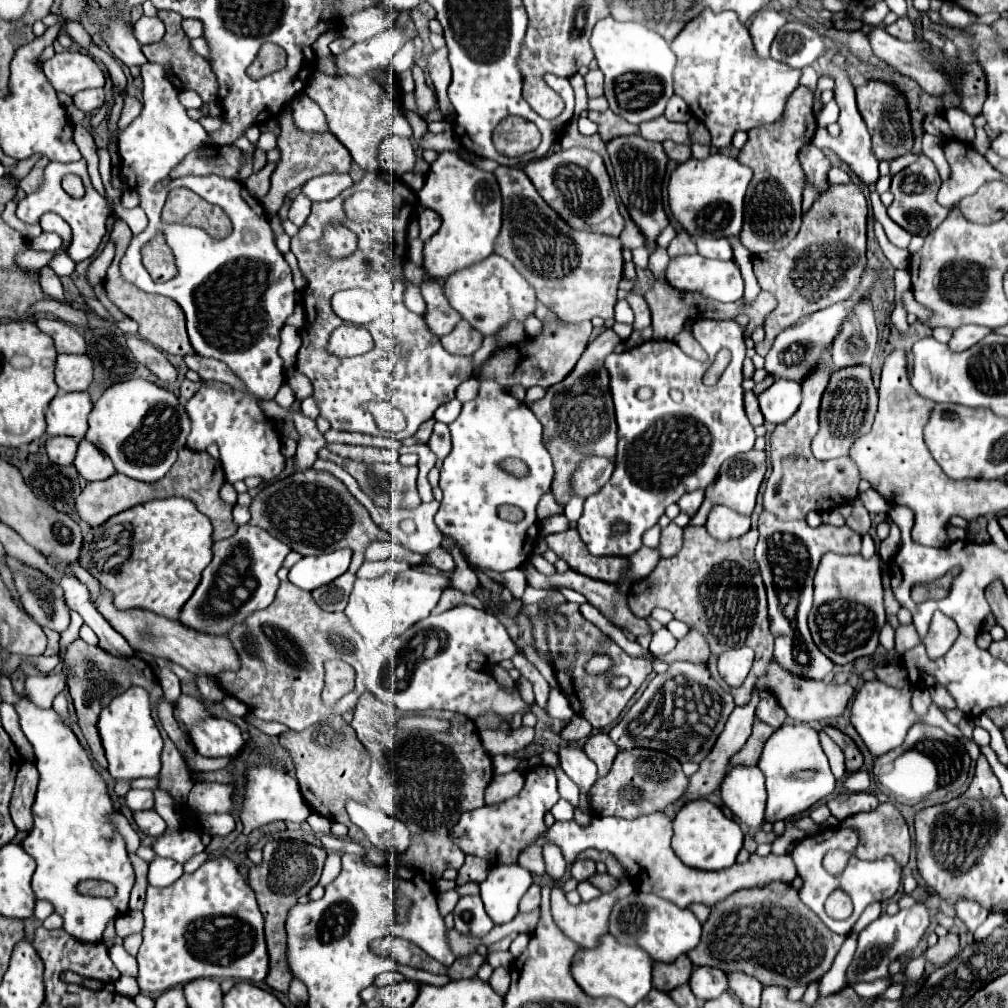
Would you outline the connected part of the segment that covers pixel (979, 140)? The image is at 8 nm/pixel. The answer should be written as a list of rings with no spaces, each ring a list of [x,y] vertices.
[[[977,128],[975,132],[976,136],[975,140],[973,140],[973,148],[980,154],[985,154],[985,150],[987,150],[990,143],[987,132],[985,132],[984,128]]]

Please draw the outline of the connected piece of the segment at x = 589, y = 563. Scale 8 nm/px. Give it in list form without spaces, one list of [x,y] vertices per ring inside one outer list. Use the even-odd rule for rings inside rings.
[[[569,528],[567,532],[561,534],[545,536],[545,544],[549,550],[561,556],[573,570],[589,578],[617,582],[627,566],[627,558],[621,556],[593,556],[587,550],[587,546],[583,546],[583,540],[579,538],[579,532],[575,528]],[[613,566],[615,566],[615,574],[611,574]]]

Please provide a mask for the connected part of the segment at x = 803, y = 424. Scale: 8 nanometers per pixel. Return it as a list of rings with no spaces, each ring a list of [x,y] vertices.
[[[827,352],[817,368],[805,378],[803,386],[803,402],[795,416],[787,420],[785,424],[779,424],[775,432],[771,434],[771,476],[767,480],[763,506],[765,510],[771,510],[783,520],[789,518],[805,518],[807,512],[827,512],[833,508],[839,508],[843,504],[849,504],[857,496],[857,484],[859,484],[859,470],[855,462],[849,456],[819,462],[811,454],[811,440],[819,430],[817,414],[819,414],[819,402],[821,394],[829,382],[829,376],[833,372],[831,354]]]

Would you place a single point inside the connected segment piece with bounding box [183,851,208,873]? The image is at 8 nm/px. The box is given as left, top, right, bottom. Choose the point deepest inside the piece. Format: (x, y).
(196, 861)

